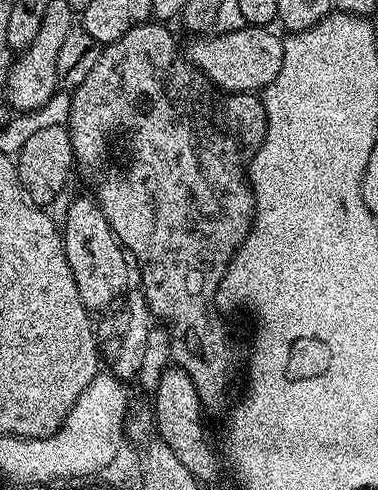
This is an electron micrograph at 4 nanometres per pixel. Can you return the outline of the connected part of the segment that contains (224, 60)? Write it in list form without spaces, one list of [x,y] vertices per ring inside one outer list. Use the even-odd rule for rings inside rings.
[[[249,25],[238,30],[226,33],[208,33],[204,36],[191,38],[191,42],[184,47],[187,60],[194,67],[198,67],[219,90],[229,91],[231,94],[258,93],[266,88],[276,79],[276,75],[283,68],[283,38],[270,31],[271,28],[251,27]]]

